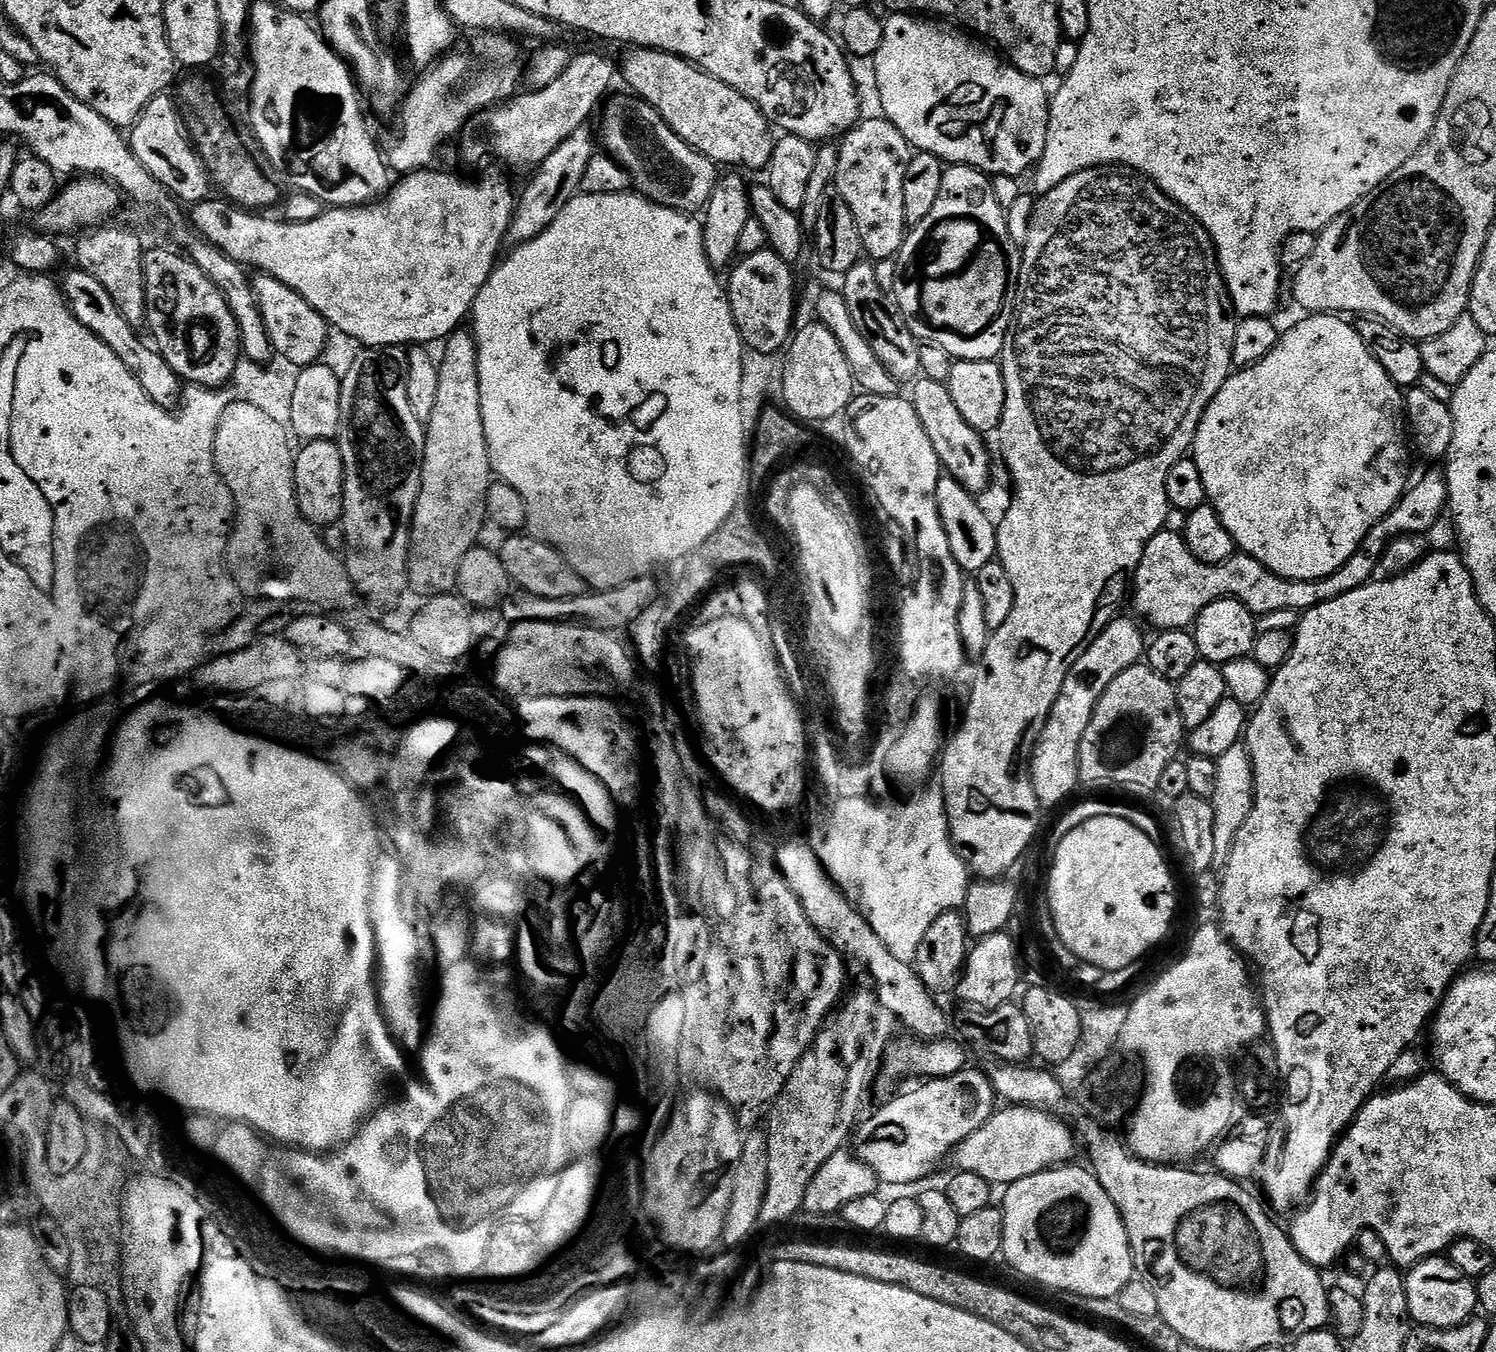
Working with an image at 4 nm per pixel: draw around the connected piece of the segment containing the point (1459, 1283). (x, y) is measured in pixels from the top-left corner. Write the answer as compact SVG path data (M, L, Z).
M1443 1255L1429 1256L1427 1260L1419 1260L1413 1268L1407 1269L1404 1277L1406 1288L1406 1299L1409 1302L1409 1314L1417 1325L1425 1328L1457 1328L1459 1324L1465 1324L1467 1320L1473 1319L1477 1315L1478 1305L1476 1302L1476 1281L1469 1278L1466 1274L1462 1274L1462 1270L1458 1270L1458 1266L1454 1266L1452 1261L1445 1258Z

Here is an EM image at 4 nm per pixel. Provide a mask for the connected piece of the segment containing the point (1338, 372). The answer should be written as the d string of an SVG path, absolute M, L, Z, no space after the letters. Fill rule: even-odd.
M1308 314L1303 318L1305 320L1298 321L1289 332L1285 331L1281 335L1278 346L1274 346L1274 350L1270 350L1270 354L1266 354L1262 362L1233 371L1222 390L1214 394L1196 431L1196 441L1192 444L1190 456L1202 474L1202 486L1206 486L1208 495L1207 503L1217 512L1222 526L1229 531L1230 538L1243 555L1258 558L1262 566L1282 578L1317 580L1337 572L1359 550L1372 527L1382 518L1389 516L1408 491L1410 428L1406 423L1404 410L1405 393L1376 361L1355 327L1344 321L1347 319L1336 314Z

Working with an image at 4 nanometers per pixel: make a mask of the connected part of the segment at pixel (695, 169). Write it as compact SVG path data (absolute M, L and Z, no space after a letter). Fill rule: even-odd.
M620 96L617 100L607 101L608 109L607 104L603 109L604 125L600 132L598 128L603 151L628 169L635 187L656 204L685 214L696 214L699 208L700 211L707 209L708 200L718 183L717 165L687 144L681 136L674 134L654 106L639 98L631 99Z

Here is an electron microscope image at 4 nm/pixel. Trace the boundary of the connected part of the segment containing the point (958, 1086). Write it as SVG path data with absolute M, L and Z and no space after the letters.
M965 1070L954 1074L953 1076L942 1076L939 1078L929 1079L927 1082L921 1083L924 1084L921 1088L916 1088L913 1092L905 1091L903 1094L897 1095L895 1098L887 1101L883 1105L884 1109L881 1110L877 1116L869 1115L867 1119L859 1125L858 1131L854 1136L854 1144L856 1140L856 1148L854 1147L855 1155L859 1156L862 1162L866 1162L871 1169L875 1170L876 1175L880 1177L881 1181L885 1185L887 1184L916 1184L919 1180L924 1180L927 1178L931 1172L936 1172L940 1168L940 1163L944 1159L951 1157L954 1150L958 1149L960 1144L964 1140L970 1138L972 1134L977 1132L992 1116L995 1116L998 1111L998 1095L996 1093L995 1087L992 1084L991 1077L988 1076L987 1071L981 1070L981 1072L971 1072L971 1070Z

